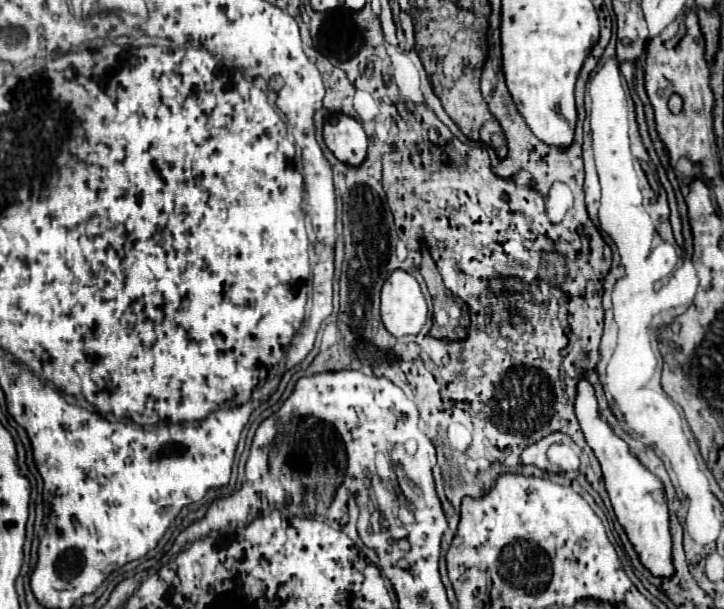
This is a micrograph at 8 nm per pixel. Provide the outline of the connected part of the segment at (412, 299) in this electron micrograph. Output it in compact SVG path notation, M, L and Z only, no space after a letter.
M394 270L382 286L382 322L396 336L416 336L428 314L428 306L416 278L404 270Z

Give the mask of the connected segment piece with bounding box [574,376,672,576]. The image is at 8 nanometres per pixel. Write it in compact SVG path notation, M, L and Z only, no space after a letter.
M580 376L580 380L578 380L574 410L576 410L576 418L580 422L580 428L586 436L588 446L594 450L594 454L602 466L604 484L606 484L612 508L616 512L616 518L624 526L642 564L654 576L672 576L670 514L668 514L668 504L666 504L666 494L664 494L662 482L630 452L630 446L620 436L616 436L614 430L610 428L610 424L600 416L594 388L586 380L586 376Z

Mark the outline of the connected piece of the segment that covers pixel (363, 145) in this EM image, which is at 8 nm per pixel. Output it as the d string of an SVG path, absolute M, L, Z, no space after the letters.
M332 116L332 120L324 124L324 142L346 166L360 166L366 160L368 138L360 122L350 116Z

